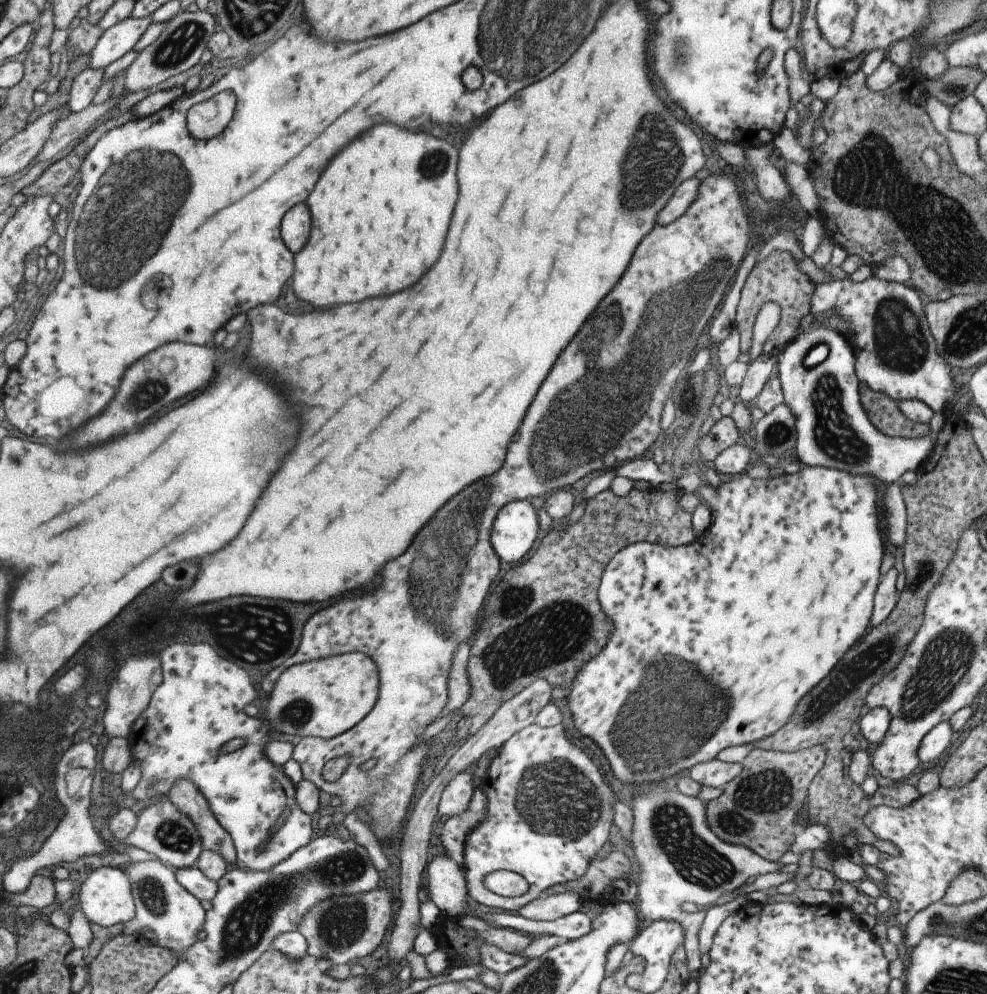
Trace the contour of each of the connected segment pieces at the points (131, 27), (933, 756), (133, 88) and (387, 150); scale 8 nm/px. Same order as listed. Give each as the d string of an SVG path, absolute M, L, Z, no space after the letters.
M151 16L146 18L129 17L108 28L99 40L97 47L91 52L89 68L105 70L109 64L123 58L127 52L133 51L151 24L153 24Z
M941 722L933 726L919 742L919 747L916 751L918 763L920 766L927 765L931 767L937 762L937 758L943 754L945 748L951 740L953 730L949 726L949 722Z
M183 11L166 24L165 32L139 53L129 67L126 68L122 88L127 93L139 92L159 86L161 82L169 80L171 76L183 74L199 64L203 52L208 49L211 38L219 30L218 20L207 12L196 13Z
M377 124L375 130L371 130L371 136L363 136L363 138L355 138L355 142L351 142L351 146L347 146L347 150L343 150L343 154L339 154L339 158L335 158L335 162L331 162L331 166L327 166L327 170L323 170L323 178L319 178L319 186L315 186L315 190L311 190L311 242L307 242L307 248L303 252L295 254L295 278L293 278L293 288L295 294L309 302L313 308L329 308L329 306L337 306L337 304L345 304L345 302L359 302L365 298L373 298L373 296L389 296L393 292L405 290L407 286L415 284L419 280L419 276L423 276L423 272L435 264L435 260L439 258L445 234L447 234L447 226L449 226L449 218L457 200L457 178L455 178L455 164L457 162L457 150L447 144L445 140L437 140L433 136L427 136L423 132L409 132L409 130L399 130L391 124Z

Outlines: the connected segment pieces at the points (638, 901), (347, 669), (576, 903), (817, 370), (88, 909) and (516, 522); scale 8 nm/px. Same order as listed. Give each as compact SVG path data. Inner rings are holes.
M651 783L648 788L635 791L629 802L633 823L628 840L638 867L634 899L638 930L645 930L657 920L677 922L683 928L682 946L689 977L698 978L702 973L697 938L704 918L702 911L714 906L723 893L739 888L747 878L777 872L782 865L763 860L749 848L721 842L705 822L704 804L675 788ZM682 904L695 904L701 912L684 912Z
M361 652L344 653L290 667L279 680L265 710L274 731L331 739L358 725L378 696L374 660Z
M569 890L557 895L538 897L525 906L521 906L517 910L517 916L533 921L553 921L577 911L580 905L581 899L577 896L577 892Z
M827 326L803 331L776 357L775 374L780 380L783 404L794 416L796 442L793 454L802 465L826 467L890 484L900 482L904 472L918 469L930 454L934 438L944 425L942 410L932 414L930 430L924 437L909 439L881 434L861 406L849 340L835 329Z
M100 867L93 870L81 884L79 908L87 918L99 926L115 926L136 918L136 902L132 895L131 877L117 867Z
M527 499L515 500L499 508L493 518L489 544L501 562L519 562L537 538L537 515Z

